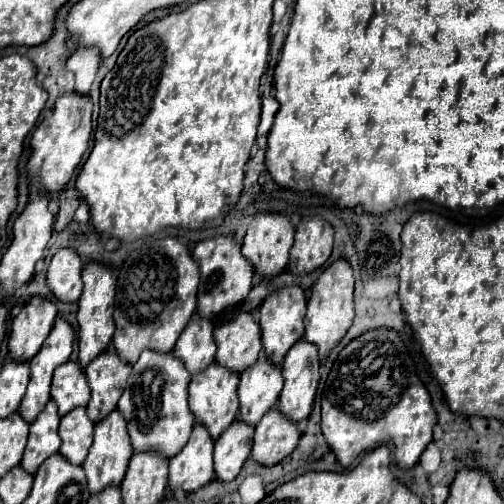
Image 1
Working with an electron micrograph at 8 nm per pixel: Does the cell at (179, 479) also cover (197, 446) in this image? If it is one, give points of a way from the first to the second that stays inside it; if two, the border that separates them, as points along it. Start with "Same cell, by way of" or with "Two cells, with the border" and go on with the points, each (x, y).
Same cell, by way of (180, 479), (192, 459)

